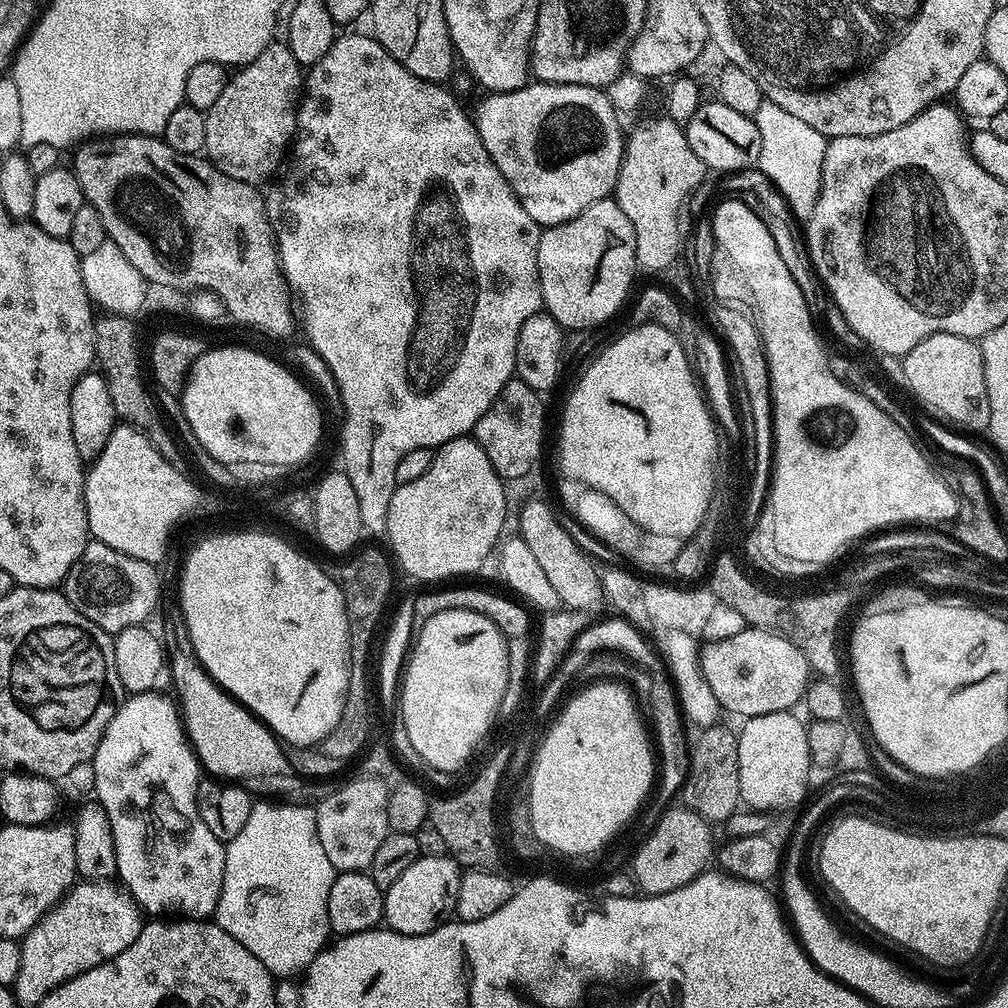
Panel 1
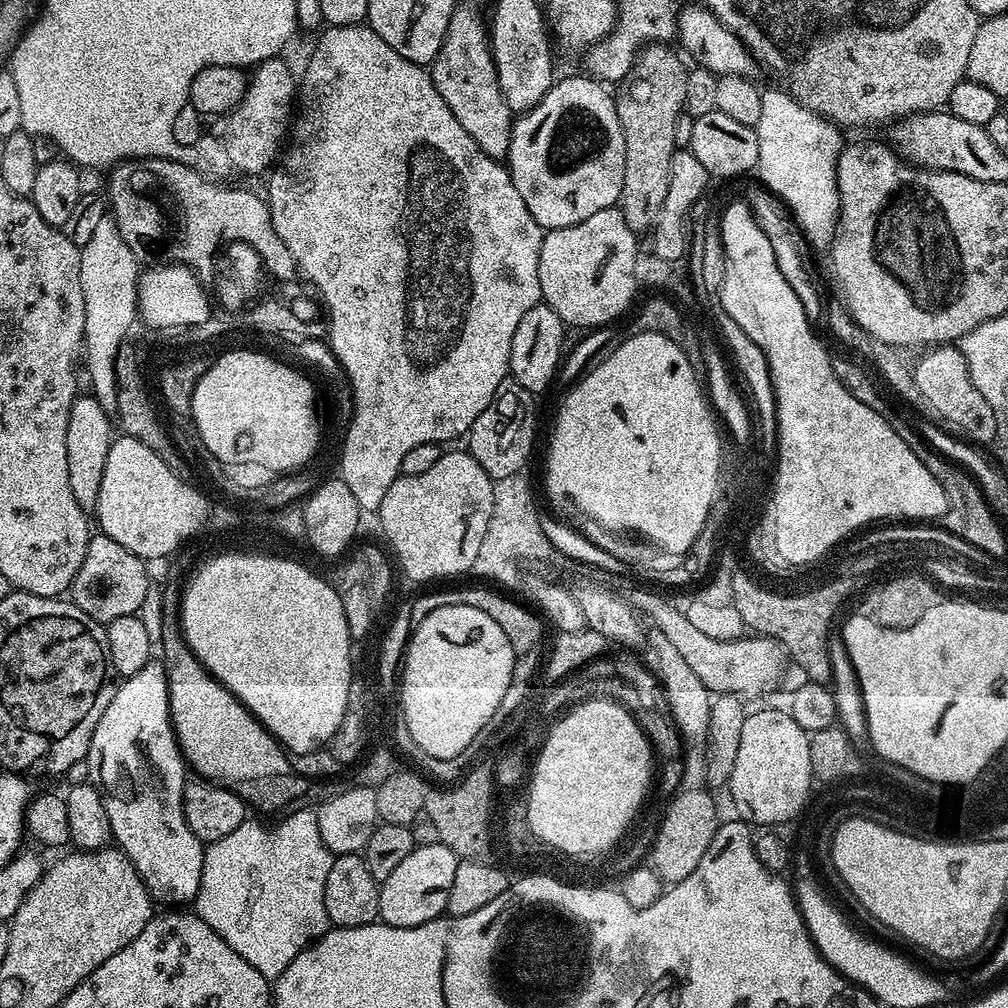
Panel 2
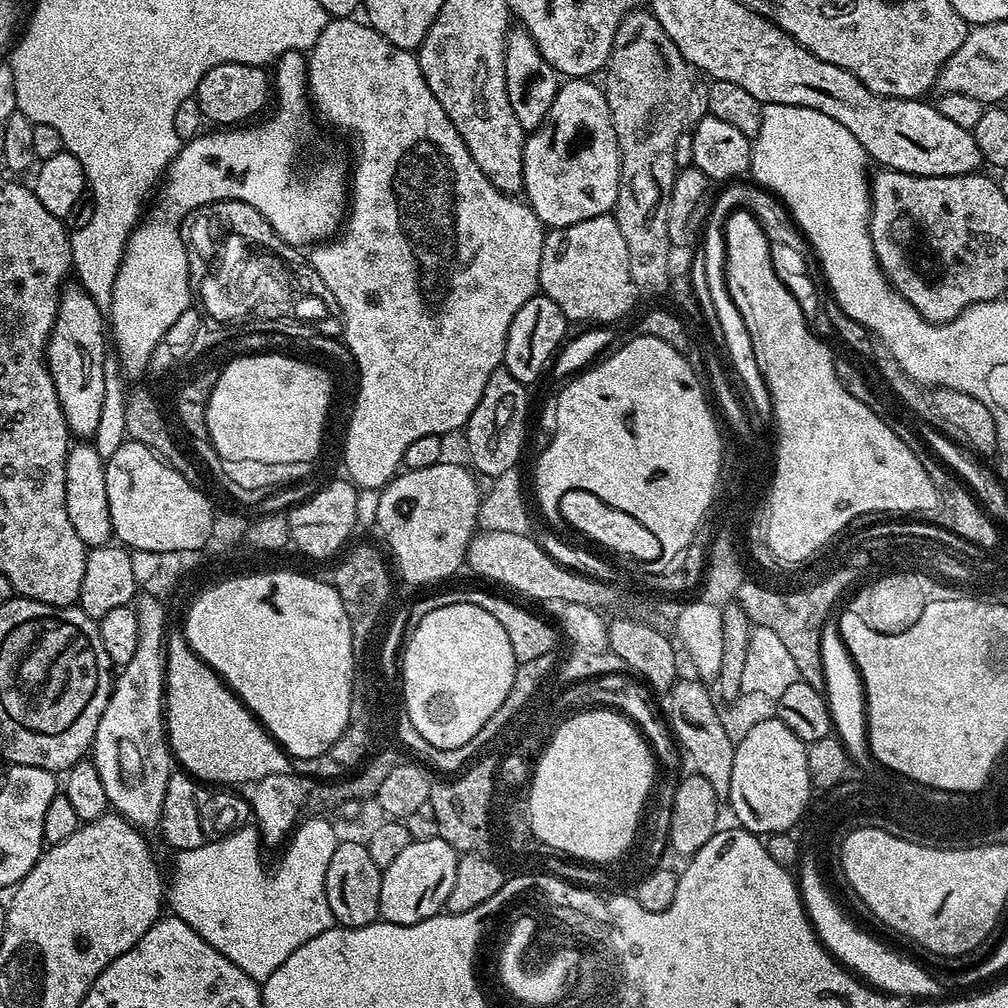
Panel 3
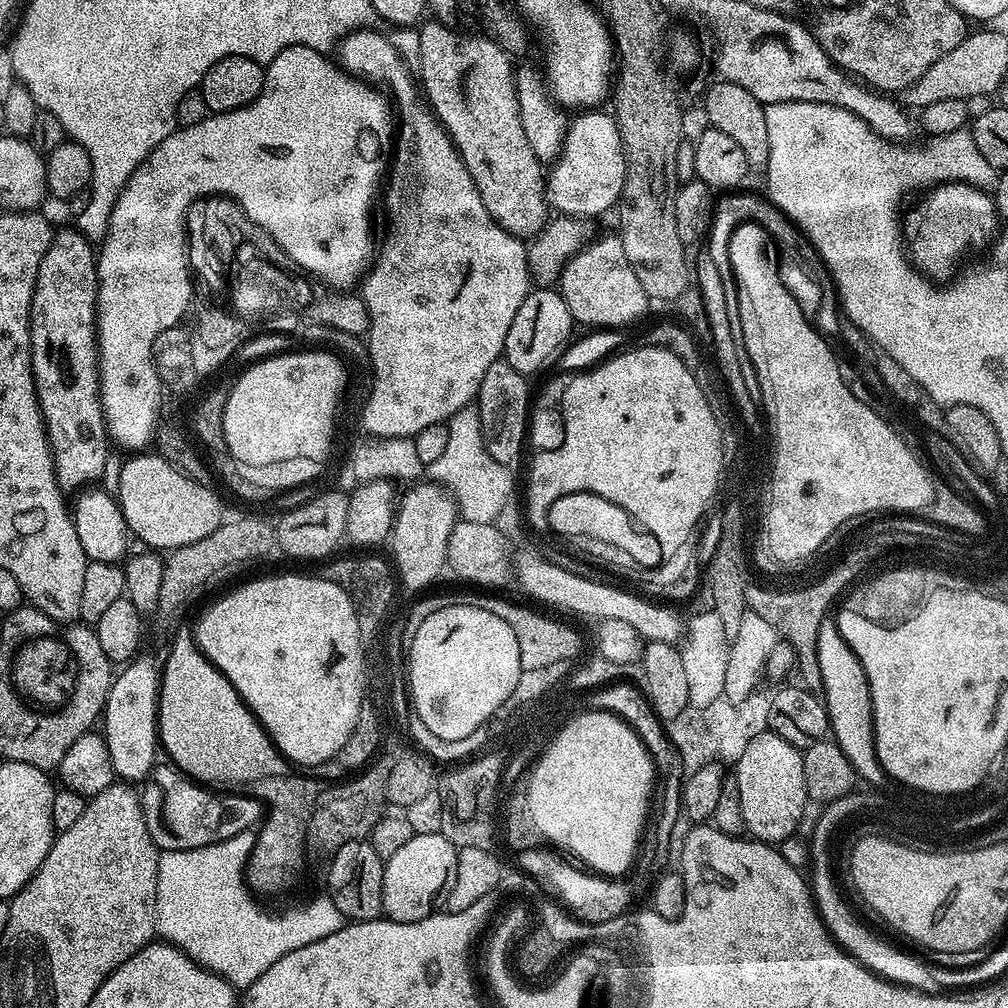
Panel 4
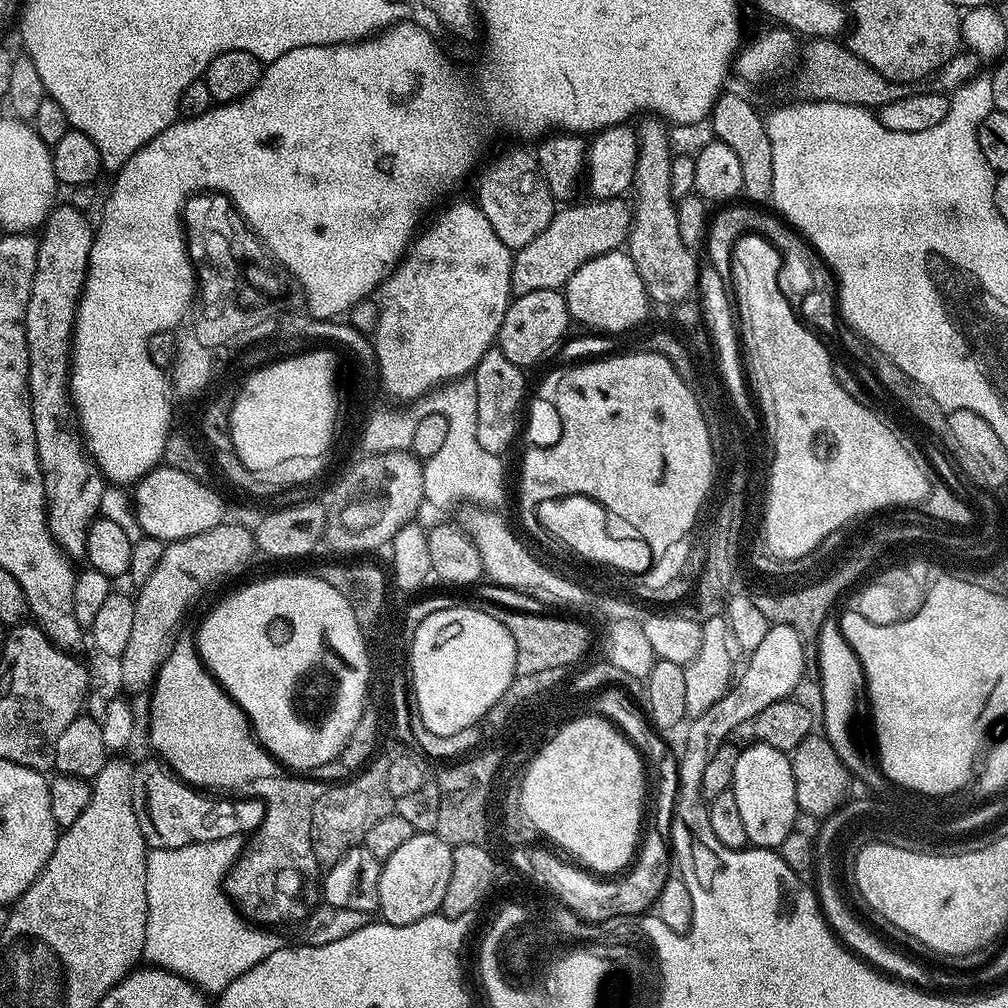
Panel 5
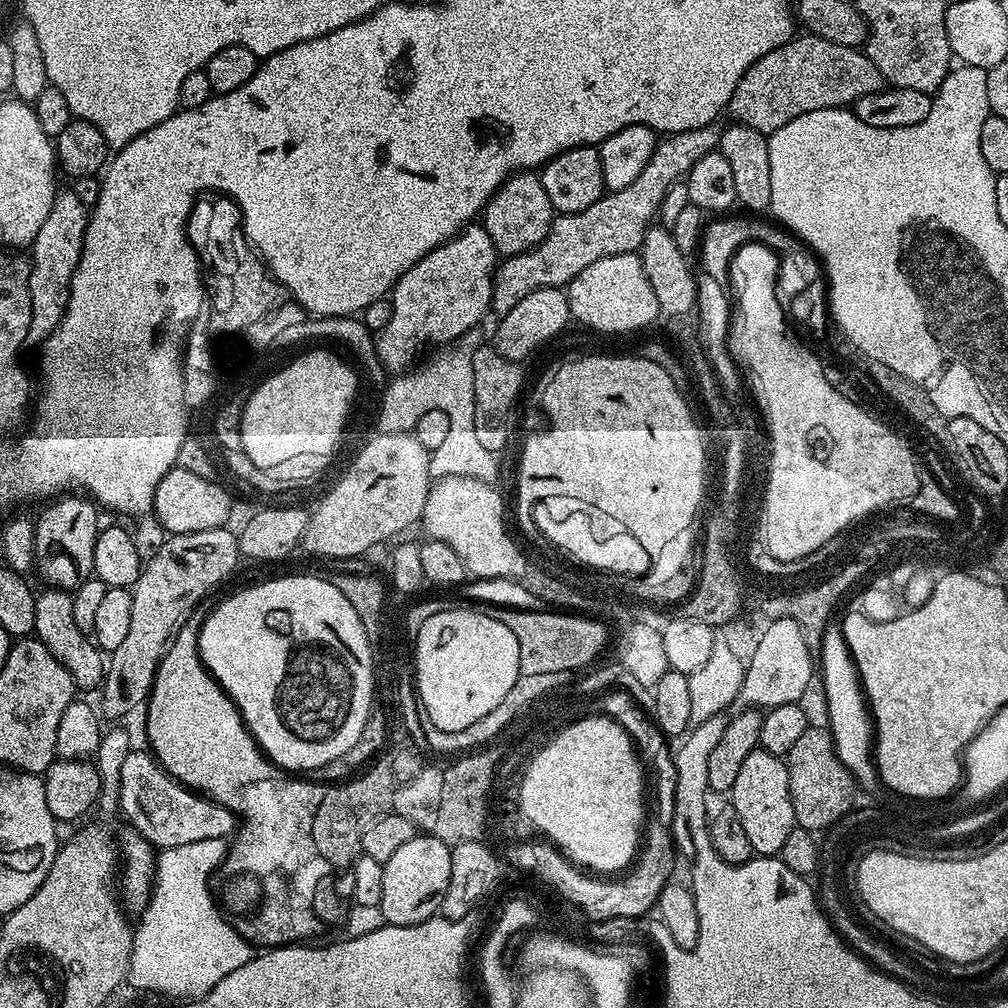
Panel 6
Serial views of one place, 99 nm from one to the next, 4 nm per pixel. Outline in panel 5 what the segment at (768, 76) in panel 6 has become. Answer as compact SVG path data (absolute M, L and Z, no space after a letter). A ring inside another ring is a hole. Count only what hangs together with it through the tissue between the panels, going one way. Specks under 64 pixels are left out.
M809 39L805 44L808 45L805 48L803 45L802 48L804 77L800 80L805 97L879 110L885 108L890 102L905 100L910 95L909 85L896 84L893 80L887 80L860 56L849 51L839 39Z

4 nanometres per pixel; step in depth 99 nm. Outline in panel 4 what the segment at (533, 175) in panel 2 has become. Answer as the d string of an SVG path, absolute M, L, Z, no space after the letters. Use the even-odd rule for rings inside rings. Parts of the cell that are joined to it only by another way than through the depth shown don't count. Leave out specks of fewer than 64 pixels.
M584 110L579 113L581 115L577 120L573 119L568 126L568 133L564 136L564 147L560 150L558 159L551 165L552 173L550 171L546 176L546 193L547 203L551 205L557 213L565 216L579 216L581 218L589 218L588 216L600 216L607 208L615 209L617 207L620 195L624 189L624 179L626 178L626 162L624 161L624 151L622 150L622 142L620 141L620 131L616 125L615 119L611 115L608 116L604 112L596 112L600 110Z

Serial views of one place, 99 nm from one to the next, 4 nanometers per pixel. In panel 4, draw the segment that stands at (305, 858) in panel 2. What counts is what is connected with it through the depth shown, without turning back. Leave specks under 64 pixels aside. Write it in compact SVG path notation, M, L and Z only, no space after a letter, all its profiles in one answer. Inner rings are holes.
M249 830L234 834L234 838L226 838L223 842L214 842L210 846L161 852L158 862L157 933L165 941L184 949L197 964L229 980L237 990L247 990L254 981L262 978L262 974L266 974L266 970L270 970L270 966L274 966L274 962L278 962L278 958L294 954L294 950L302 950L302 946L310 946L310 942L330 938L330 934L342 930L346 923L338 906L334 906L327 894L320 894L305 904L296 904L285 912L267 912L266 909L260 908L259 902L256 901L259 899L248 887L246 879L248 859L255 844L256 832Z

